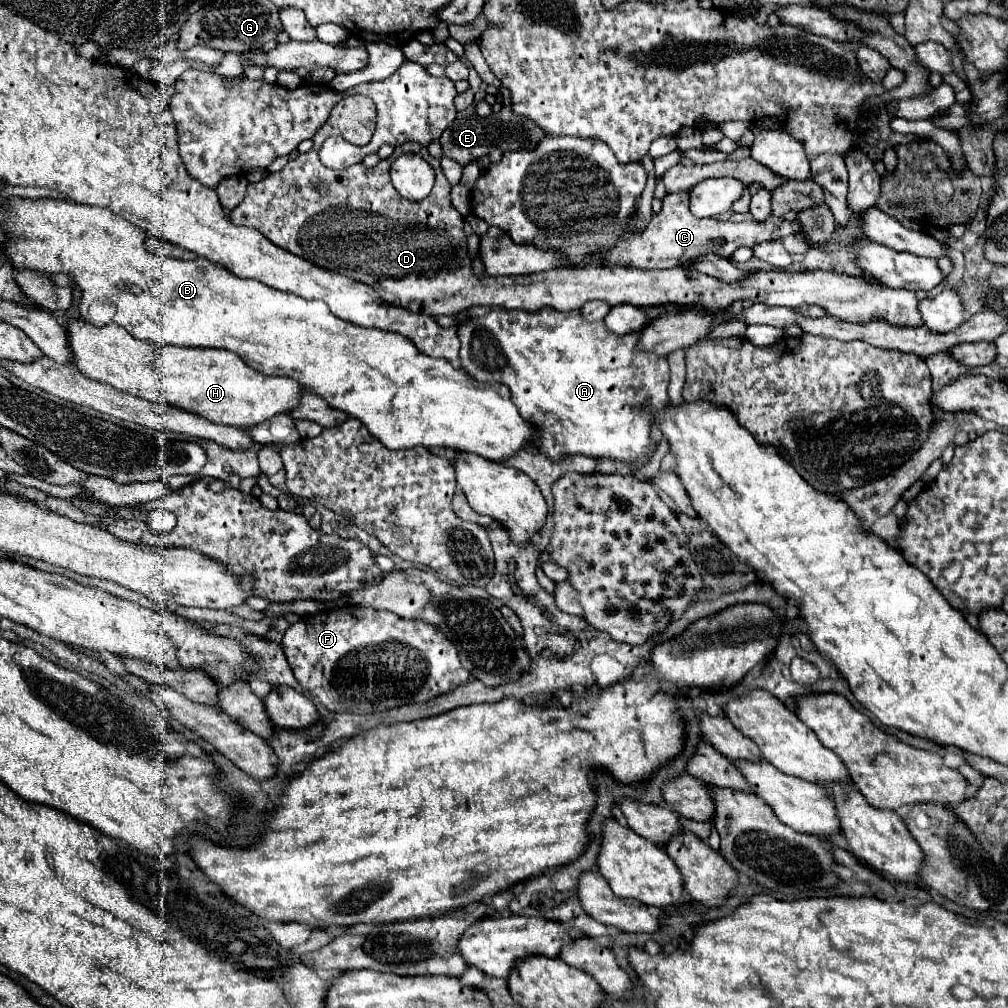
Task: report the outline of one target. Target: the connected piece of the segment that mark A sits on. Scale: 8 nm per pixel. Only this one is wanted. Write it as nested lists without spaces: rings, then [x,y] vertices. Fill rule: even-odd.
[[[540,308],[538,312],[492,310],[486,316],[460,324],[458,338],[462,342],[462,370],[476,382],[500,382],[510,388],[512,402],[520,416],[538,428],[538,440],[532,440],[532,448],[540,450],[550,460],[582,454],[590,458],[636,462],[650,460],[656,452],[650,430],[654,416],[668,402],[670,370],[664,356],[636,350],[640,332],[618,336],[610,332],[602,320],[584,320],[580,310],[558,312],[554,308]],[[634,408],[640,408],[642,414],[636,414]]]

